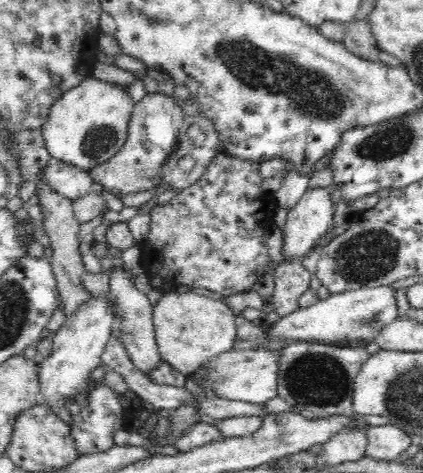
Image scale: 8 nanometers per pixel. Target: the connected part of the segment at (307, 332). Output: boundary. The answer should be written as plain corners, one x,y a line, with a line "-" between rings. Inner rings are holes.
376,285
376,287
360,287
344,291
338,294
330,294
326,299
319,299
314,305
300,308
298,311
288,314
265,331
269,334
269,340
289,340
302,342
318,342
336,348
356,348
374,342
383,331
399,319
399,305
397,291
388,285

